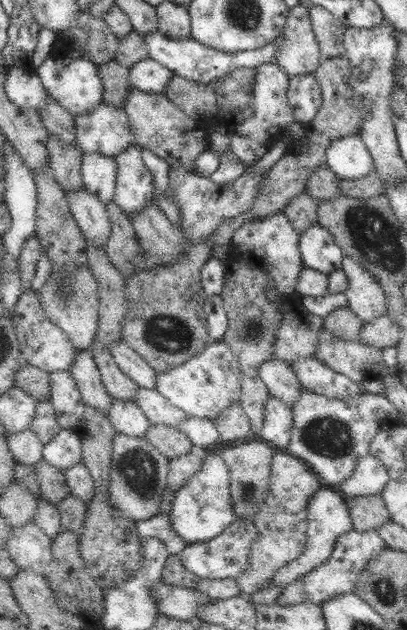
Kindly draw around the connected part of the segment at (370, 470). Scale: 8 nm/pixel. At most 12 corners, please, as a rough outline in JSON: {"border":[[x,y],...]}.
{"border":[[374,456],[357,460],[336,489],[347,499],[381,495],[390,477]]}

